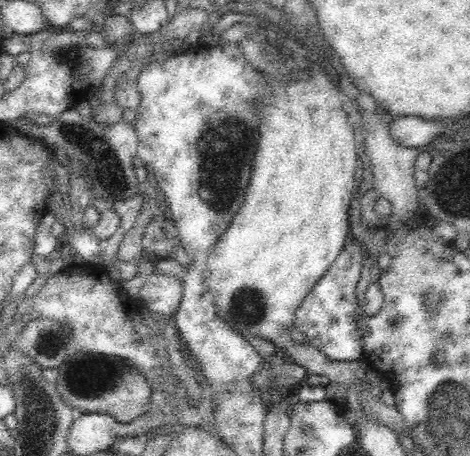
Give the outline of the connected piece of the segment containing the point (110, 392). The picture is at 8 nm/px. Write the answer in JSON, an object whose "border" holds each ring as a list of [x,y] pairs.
{"border":[[[74,352],[68,354],[60,364],[56,390],[62,400],[72,409],[77,408],[86,415],[94,412],[112,416],[118,423],[130,423],[145,414],[150,409],[150,396],[153,386],[140,369],[122,357],[114,355],[104,356],[104,368],[100,366],[98,354],[88,352]]]}

